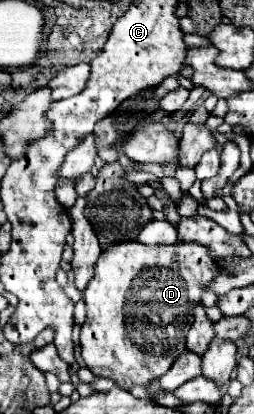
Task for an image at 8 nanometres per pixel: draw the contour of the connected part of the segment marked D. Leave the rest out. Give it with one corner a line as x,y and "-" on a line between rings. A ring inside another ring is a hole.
130,241
106,247
96,263
94,279
84,291
88,319
82,325
80,345
86,367
96,377
112,379
120,389
126,391
134,385
148,387
154,379
170,369
180,353
186,351
184,337
192,325
192,311
218,271
220,269
216,267
216,261
210,257
208,249
196,243
140,245
138,241

